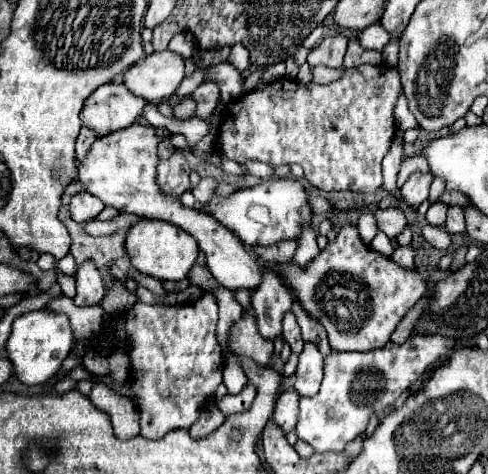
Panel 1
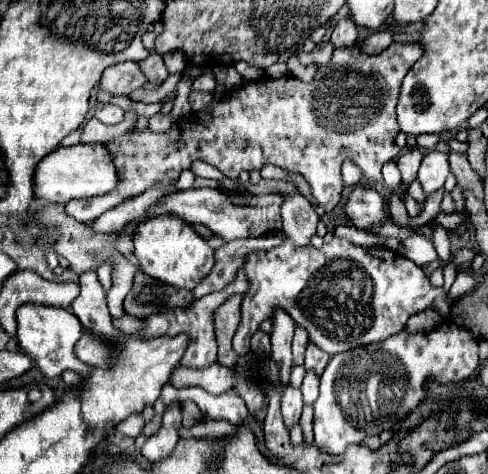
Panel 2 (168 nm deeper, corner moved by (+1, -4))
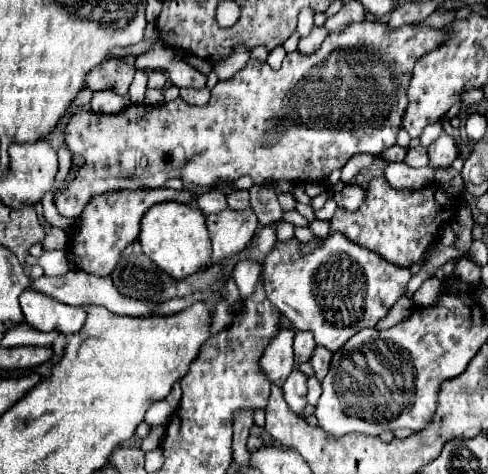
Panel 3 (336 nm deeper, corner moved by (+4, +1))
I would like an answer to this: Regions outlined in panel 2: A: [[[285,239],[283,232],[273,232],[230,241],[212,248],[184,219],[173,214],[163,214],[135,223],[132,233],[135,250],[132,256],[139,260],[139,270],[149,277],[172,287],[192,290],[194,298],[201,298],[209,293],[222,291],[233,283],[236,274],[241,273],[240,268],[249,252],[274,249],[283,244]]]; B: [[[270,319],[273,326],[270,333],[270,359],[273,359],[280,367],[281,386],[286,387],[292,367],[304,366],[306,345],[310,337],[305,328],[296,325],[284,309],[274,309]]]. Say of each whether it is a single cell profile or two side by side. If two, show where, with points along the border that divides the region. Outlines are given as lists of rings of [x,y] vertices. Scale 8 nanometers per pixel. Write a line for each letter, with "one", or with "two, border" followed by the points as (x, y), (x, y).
A: two, border (214, 248), (213, 264), (210, 270), (192, 290)
B: two, border (296, 325), (291, 340), (291, 361), (294, 365)

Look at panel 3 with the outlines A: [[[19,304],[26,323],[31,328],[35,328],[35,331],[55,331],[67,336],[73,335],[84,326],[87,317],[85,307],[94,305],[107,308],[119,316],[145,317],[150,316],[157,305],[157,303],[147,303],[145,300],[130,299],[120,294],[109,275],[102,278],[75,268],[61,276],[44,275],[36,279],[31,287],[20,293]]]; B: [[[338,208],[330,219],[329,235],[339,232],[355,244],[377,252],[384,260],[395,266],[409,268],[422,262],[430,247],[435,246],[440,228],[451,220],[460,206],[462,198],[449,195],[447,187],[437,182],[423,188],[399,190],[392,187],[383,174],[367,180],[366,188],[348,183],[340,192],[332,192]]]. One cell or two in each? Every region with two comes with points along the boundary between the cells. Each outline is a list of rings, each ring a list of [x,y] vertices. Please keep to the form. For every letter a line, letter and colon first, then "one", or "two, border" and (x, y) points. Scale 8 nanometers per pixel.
A: two, border (31, 287), (66, 304), (84, 307)
B: two, border (365, 189), (364, 201), (356, 210), (350, 211), (341, 206), (338, 207)

